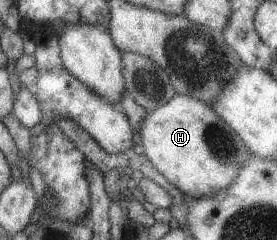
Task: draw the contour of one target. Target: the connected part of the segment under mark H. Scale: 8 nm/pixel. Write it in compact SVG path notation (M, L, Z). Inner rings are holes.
M175 94L146 114L136 140L154 168L186 197L199 199L227 189L251 155L242 139L212 107L192 97Z

